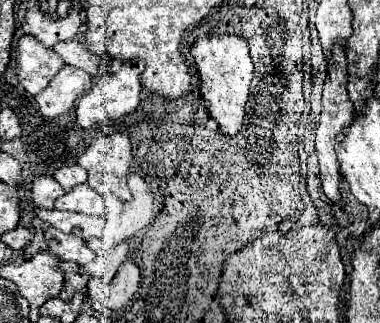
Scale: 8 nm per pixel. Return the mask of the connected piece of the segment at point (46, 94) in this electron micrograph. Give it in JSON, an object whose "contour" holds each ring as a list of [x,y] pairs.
{"contour":[[[64,66],[50,80],[50,84],[34,98],[40,106],[42,116],[56,118],[66,114],[78,102],[78,98],[90,88],[92,88],[92,80],[84,70],[74,66]]]}

